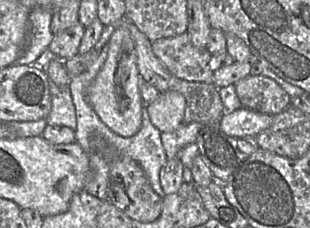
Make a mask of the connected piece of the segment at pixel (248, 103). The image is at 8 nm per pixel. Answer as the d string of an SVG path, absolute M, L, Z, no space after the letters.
M249 74L234 86L243 107L269 115L285 110L292 100L276 80L264 75Z

